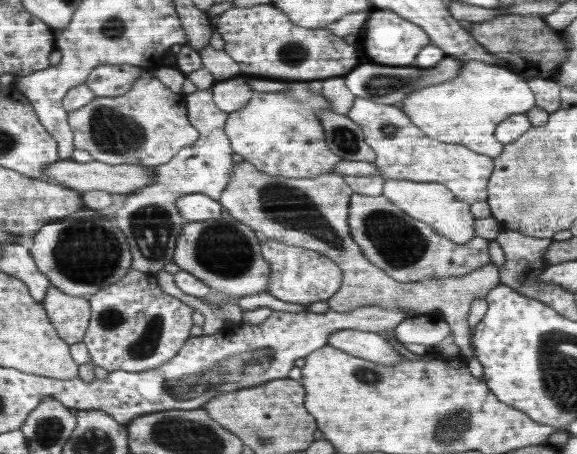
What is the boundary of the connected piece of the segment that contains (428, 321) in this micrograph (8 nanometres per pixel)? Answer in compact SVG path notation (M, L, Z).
M435 313L405 319L395 327L395 331L401 342L420 343L431 349L451 333L450 326L444 318Z

